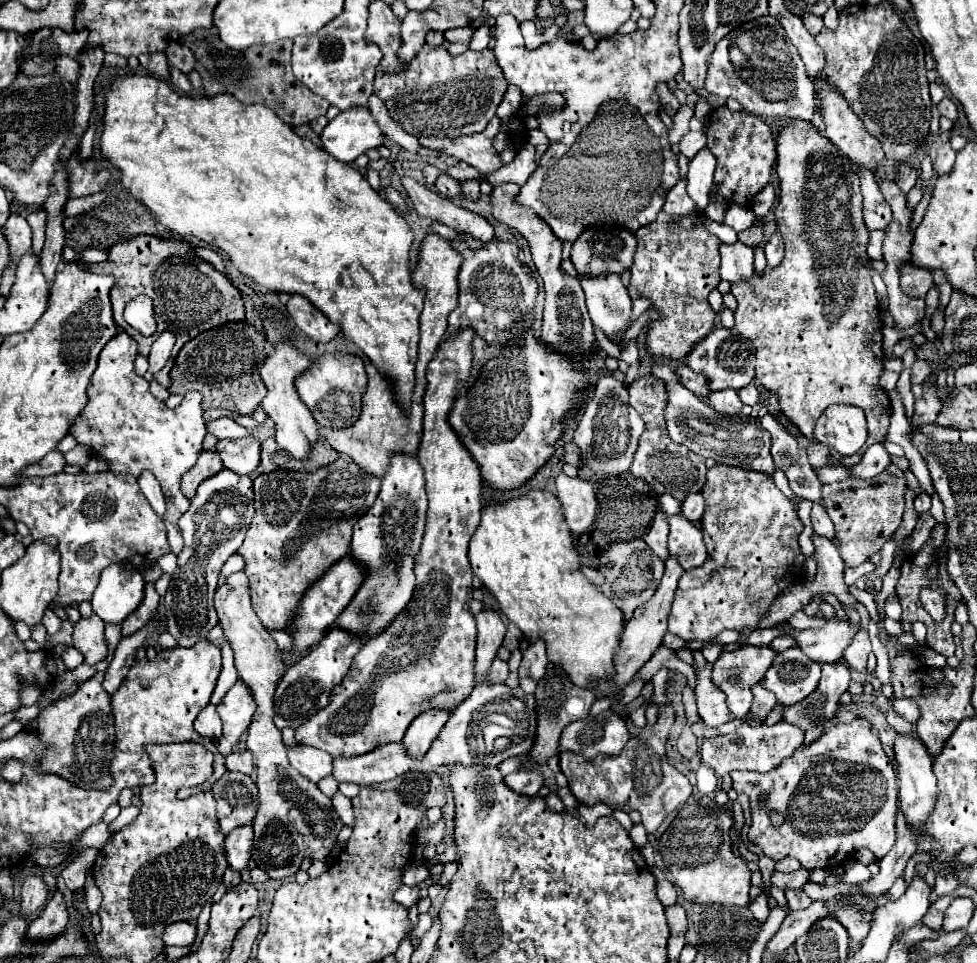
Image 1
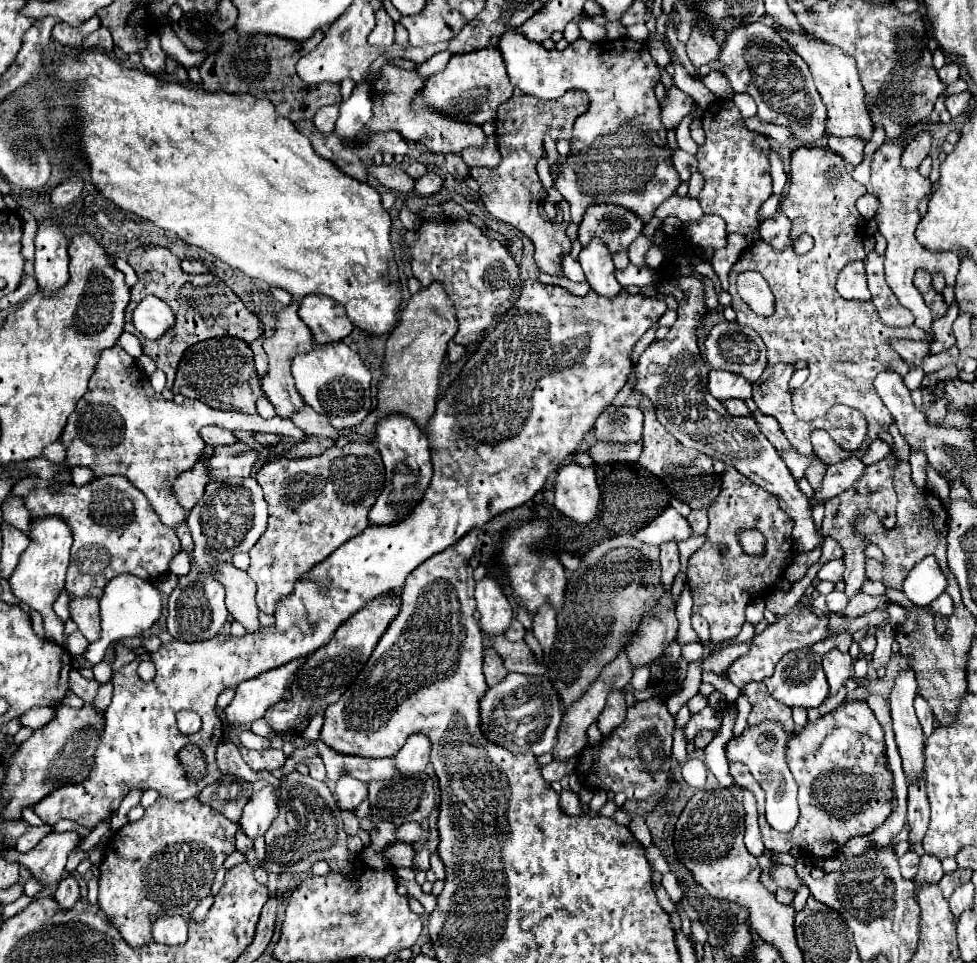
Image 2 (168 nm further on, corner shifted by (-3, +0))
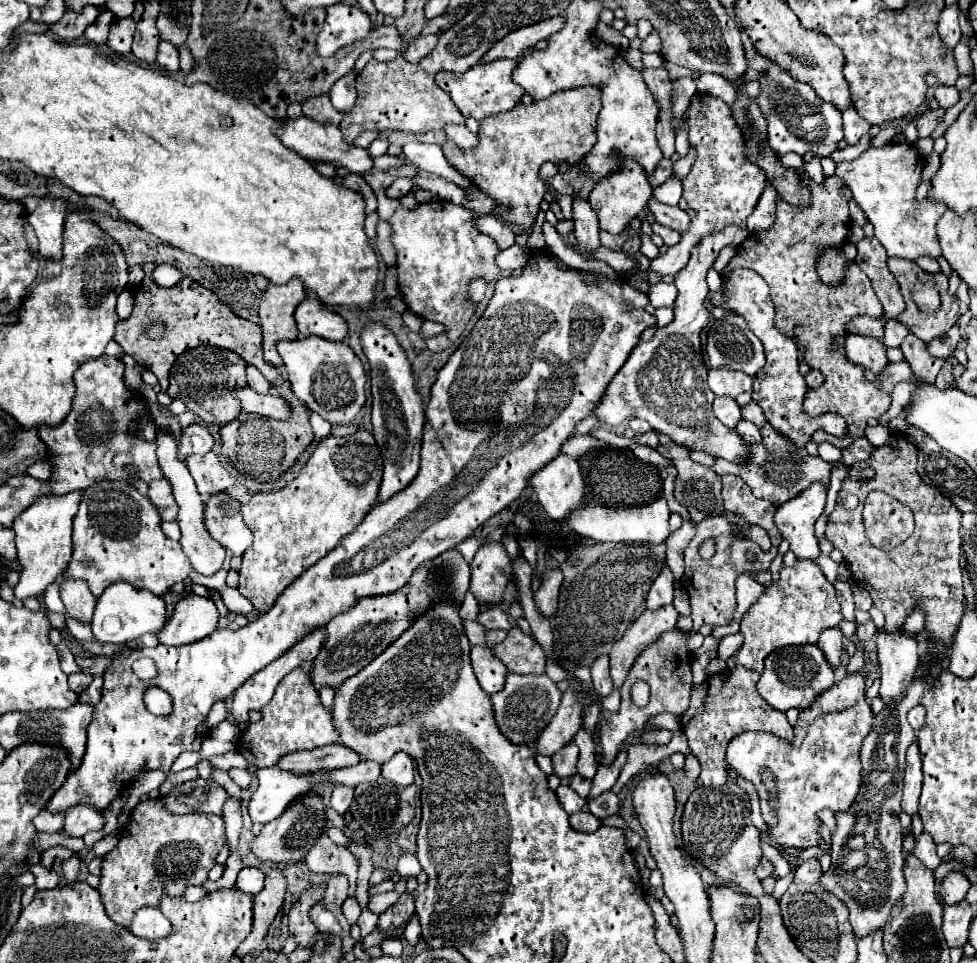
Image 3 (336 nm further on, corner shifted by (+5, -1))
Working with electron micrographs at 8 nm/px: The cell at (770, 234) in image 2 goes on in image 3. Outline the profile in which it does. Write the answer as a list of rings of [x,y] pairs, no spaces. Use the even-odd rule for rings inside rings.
[[[767,183],[765,193],[761,193],[761,201],[757,203],[757,209],[749,215],[749,221],[747,221],[747,229],[751,233],[769,229],[773,225],[773,221],[775,221],[775,203],[777,203],[777,191],[773,189],[773,185]]]

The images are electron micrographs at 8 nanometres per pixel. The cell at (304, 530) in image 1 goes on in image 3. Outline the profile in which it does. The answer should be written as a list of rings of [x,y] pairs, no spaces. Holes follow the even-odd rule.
[[[357,429],[347,437],[329,435],[321,439],[299,477],[285,489],[251,497],[251,501],[241,507],[243,521],[253,531],[253,545],[243,553],[239,593],[247,597],[255,609],[267,611],[287,585],[333,551],[375,507],[381,473],[383,461],[373,433]]]

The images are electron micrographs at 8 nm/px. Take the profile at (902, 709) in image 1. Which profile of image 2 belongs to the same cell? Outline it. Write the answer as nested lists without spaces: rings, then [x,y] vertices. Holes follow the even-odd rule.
[[[917,696],[915,698],[915,712],[917,712],[917,718],[919,718],[919,724],[921,724],[921,728],[923,728],[923,732],[925,732],[925,736],[931,736],[933,734],[933,730],[935,730],[935,720],[933,720],[933,714],[931,714],[931,708],[929,708],[929,704],[921,698],[921,696]]]

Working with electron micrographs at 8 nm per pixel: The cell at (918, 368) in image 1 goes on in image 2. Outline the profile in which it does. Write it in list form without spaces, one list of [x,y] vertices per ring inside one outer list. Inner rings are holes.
[[[895,340],[893,346],[909,366],[921,366],[923,358],[929,354],[927,342],[915,342],[915,340],[901,340],[899,342],[899,340]]]

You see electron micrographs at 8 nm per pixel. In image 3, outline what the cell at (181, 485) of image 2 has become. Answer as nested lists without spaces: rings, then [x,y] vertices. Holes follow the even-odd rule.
[[[165,477],[149,483],[147,497],[157,507],[163,521],[175,521],[177,519],[177,505],[175,505],[175,499],[173,499],[173,493],[171,493],[171,485]]]

